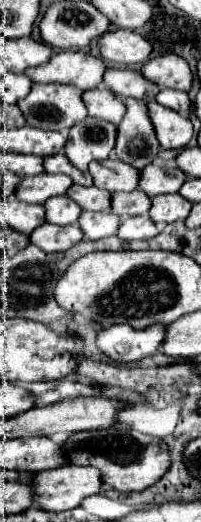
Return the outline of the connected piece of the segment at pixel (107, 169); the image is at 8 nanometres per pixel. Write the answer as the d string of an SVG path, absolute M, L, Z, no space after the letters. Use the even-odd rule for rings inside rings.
M108 157L104 161L92 161L88 171L94 179L94 185L110 193L134 191L138 187L140 171L136 167L130 167L128 163L122 163L116 157Z

